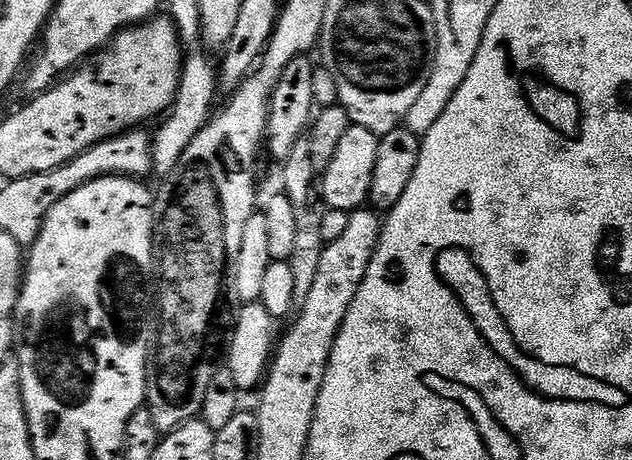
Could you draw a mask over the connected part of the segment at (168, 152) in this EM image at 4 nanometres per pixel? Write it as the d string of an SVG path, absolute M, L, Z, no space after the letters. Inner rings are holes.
M186 55L181 65L181 81L177 83L177 92L173 96L171 111L164 117L166 120L158 128L157 133L154 131L151 136L152 171L158 172L158 177L164 178L177 165L179 154L207 122L207 117L211 112L209 103L213 100L213 88L215 89L214 65L209 65L201 56Z

